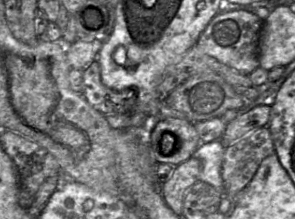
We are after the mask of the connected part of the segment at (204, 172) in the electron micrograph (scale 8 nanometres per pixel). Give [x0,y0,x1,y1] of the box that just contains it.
[193,139,226,196]

